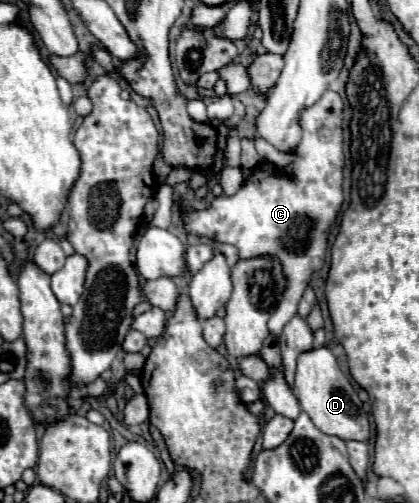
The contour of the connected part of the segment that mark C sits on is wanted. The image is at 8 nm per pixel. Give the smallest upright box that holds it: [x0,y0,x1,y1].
[184,88,344,336]

